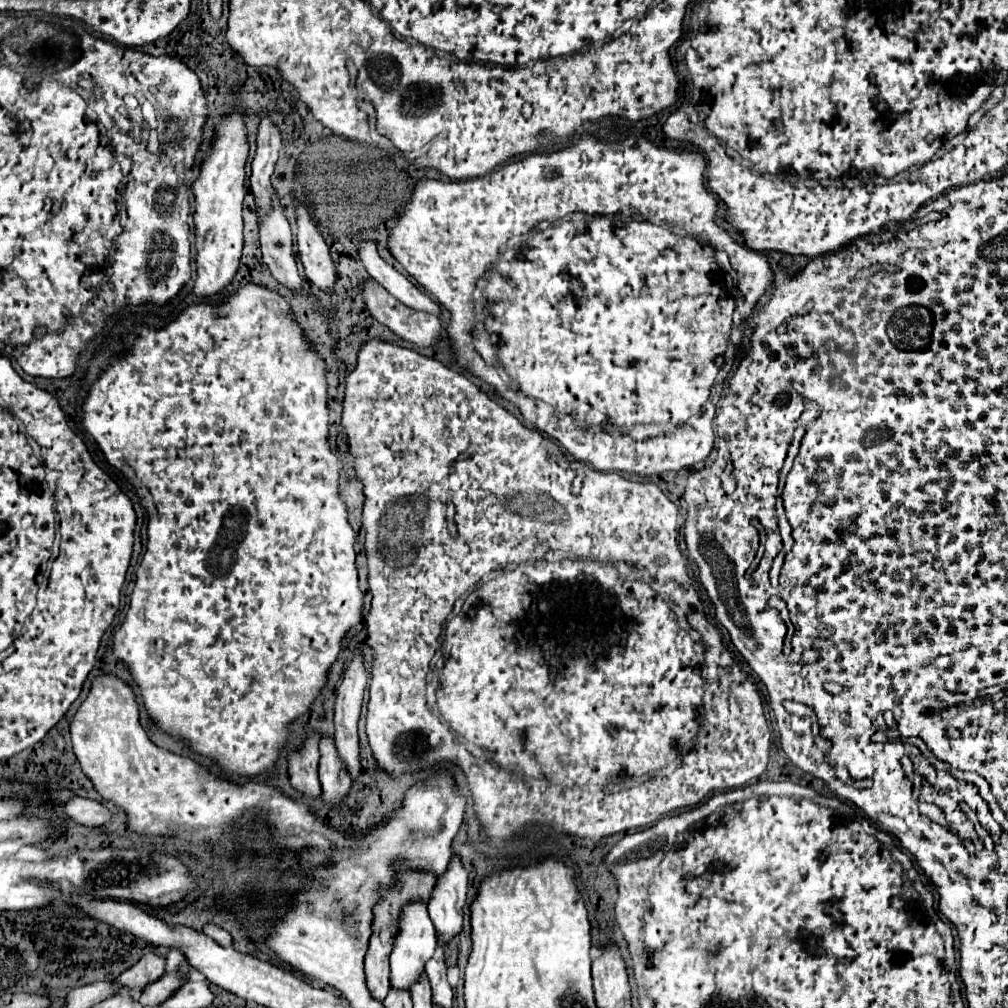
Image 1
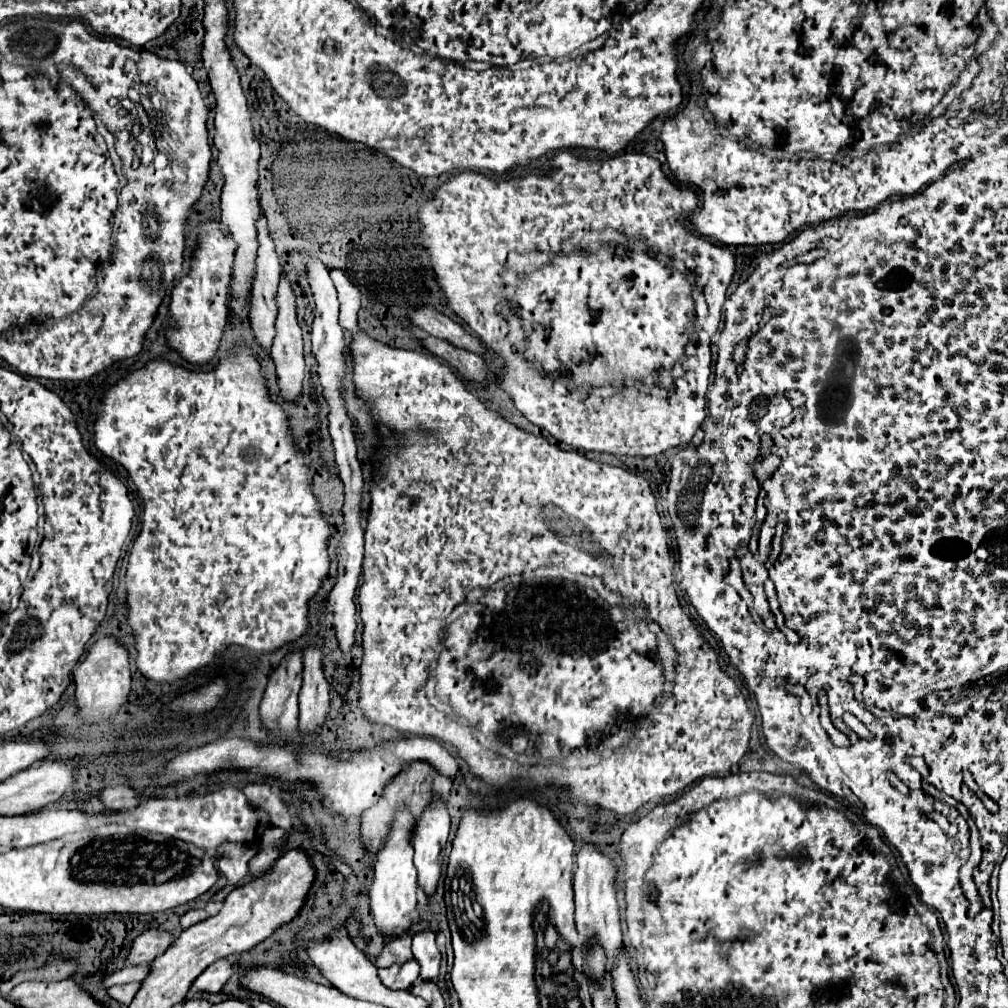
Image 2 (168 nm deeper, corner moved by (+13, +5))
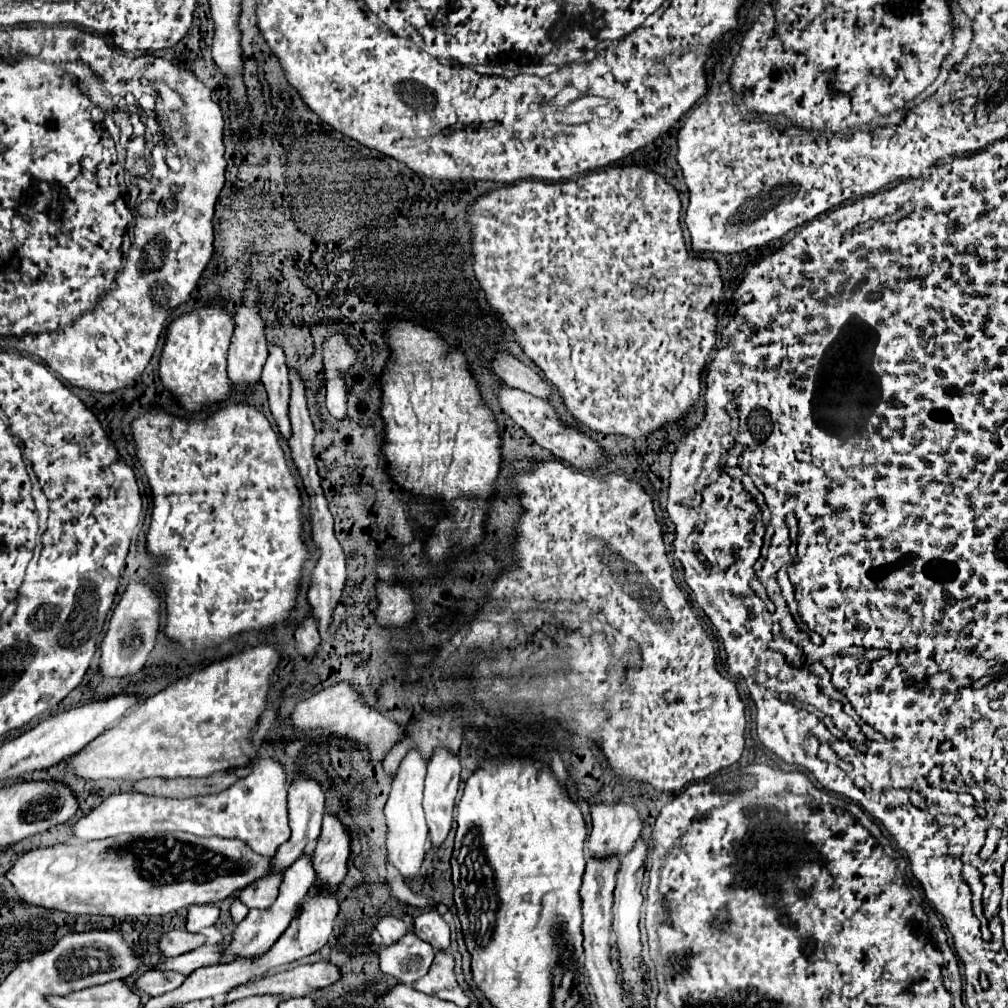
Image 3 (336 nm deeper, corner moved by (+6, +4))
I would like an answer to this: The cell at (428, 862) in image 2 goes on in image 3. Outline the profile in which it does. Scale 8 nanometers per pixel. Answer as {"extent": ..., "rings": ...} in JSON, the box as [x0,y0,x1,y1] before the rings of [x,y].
{"extent":[424,748,460,846],"rings":[[[436,748],[428,762],[424,788],[424,812],[430,830],[430,842],[434,846],[440,846],[452,828],[452,812],[458,784],[460,758],[448,748]]]}

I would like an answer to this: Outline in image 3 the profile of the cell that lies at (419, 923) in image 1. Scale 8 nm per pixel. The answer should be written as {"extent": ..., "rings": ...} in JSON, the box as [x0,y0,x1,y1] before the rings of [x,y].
{"extent":[386,748,428,876],"rings":[[[418,748],[408,750],[404,760],[400,762],[398,774],[392,780],[390,798],[386,802],[386,822],[388,822],[388,838],[386,838],[386,850],[388,850],[388,862],[404,876],[416,876],[420,872],[426,848],[428,848],[428,828],[424,820],[422,810],[422,788],[424,788],[424,776],[426,776],[426,760],[422,758]]]}

